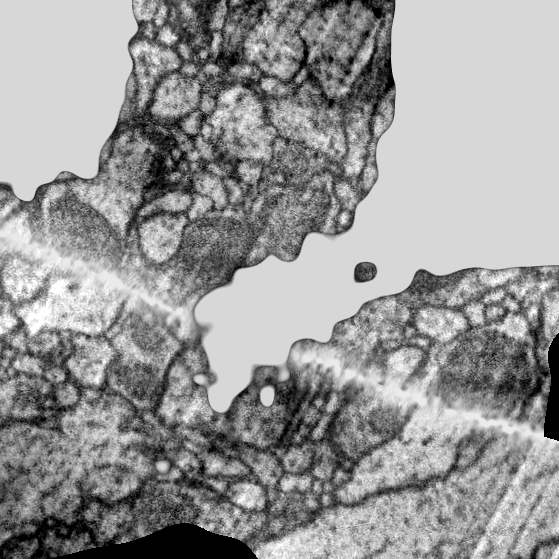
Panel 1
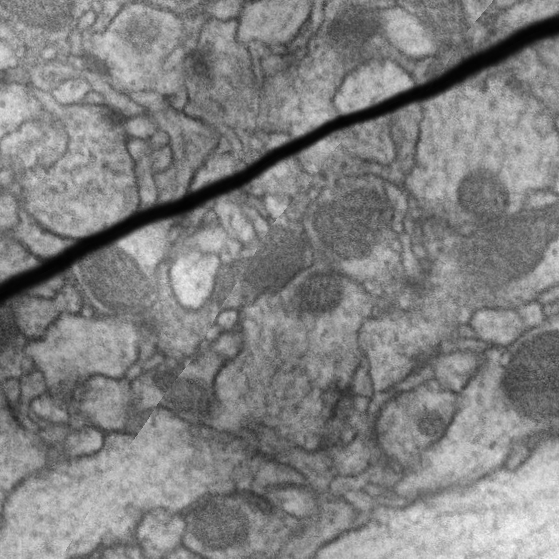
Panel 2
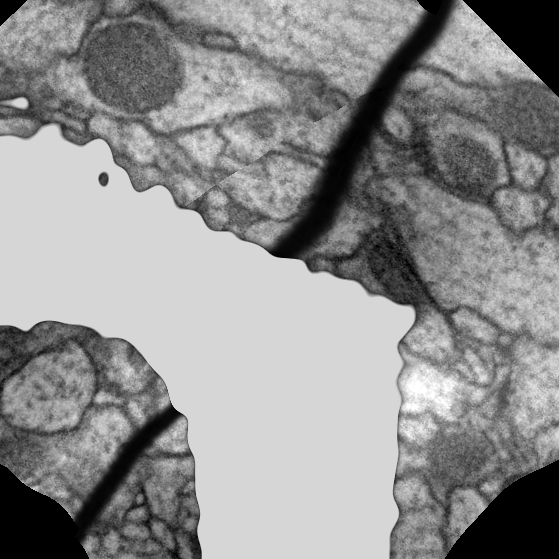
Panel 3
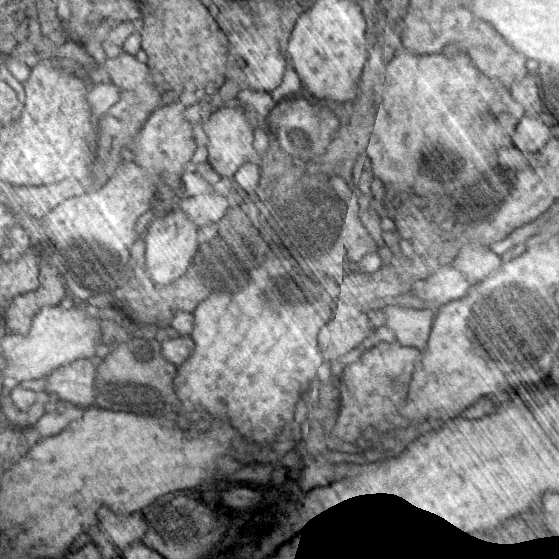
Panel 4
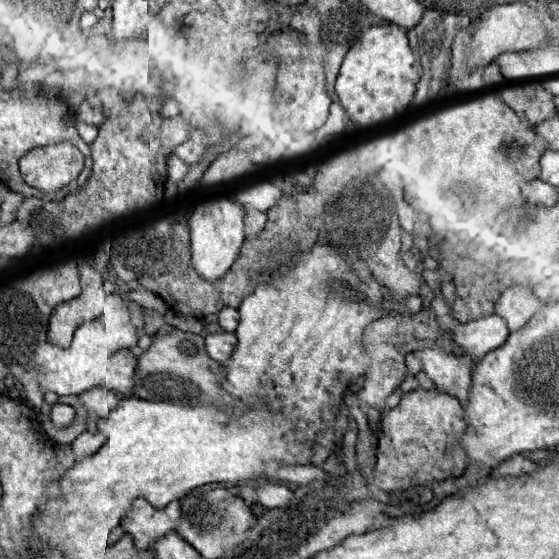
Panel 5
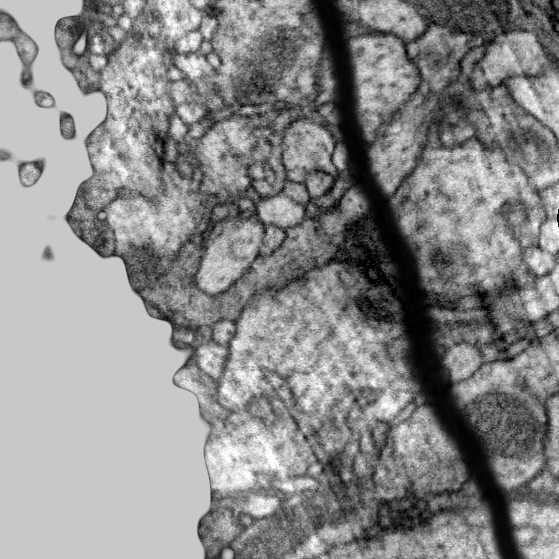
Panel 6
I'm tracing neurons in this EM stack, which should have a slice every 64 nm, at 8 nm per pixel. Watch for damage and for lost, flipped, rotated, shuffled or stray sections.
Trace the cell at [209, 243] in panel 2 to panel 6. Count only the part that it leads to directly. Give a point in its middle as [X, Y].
[280, 210]

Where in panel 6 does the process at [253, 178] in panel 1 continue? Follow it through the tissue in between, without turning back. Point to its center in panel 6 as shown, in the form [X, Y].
[318, 182]

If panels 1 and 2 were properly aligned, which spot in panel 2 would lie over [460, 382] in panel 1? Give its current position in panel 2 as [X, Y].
[525, 383]

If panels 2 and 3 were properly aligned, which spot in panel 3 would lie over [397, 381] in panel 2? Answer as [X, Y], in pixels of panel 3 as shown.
[291, 158]

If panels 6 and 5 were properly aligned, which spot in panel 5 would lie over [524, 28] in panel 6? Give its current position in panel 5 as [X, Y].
[507, 0]

